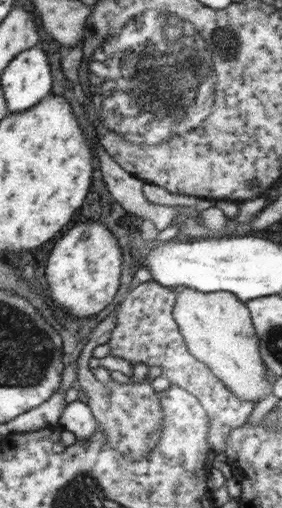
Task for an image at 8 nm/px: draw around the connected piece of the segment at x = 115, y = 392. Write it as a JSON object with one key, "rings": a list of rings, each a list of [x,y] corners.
{"rings":[[[121,302],[114,306],[112,312],[97,323],[91,331],[92,336],[83,346],[77,359],[77,385],[89,398],[89,405],[93,414],[99,422],[99,426],[108,436],[108,443],[123,454],[129,455],[132,459],[139,460],[145,455],[149,455],[154,447],[160,443],[160,430],[162,426],[163,409],[161,393],[155,392],[151,382],[152,377],[146,376],[142,381],[132,383],[119,383],[112,379],[105,384],[99,382],[93,376],[89,368],[89,359],[93,357],[94,348],[104,345],[110,339],[112,330],[116,326],[117,311]]]}

